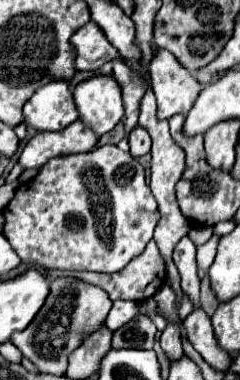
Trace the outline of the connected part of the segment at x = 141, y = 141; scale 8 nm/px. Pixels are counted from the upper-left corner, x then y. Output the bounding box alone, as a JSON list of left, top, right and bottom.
[128,126,150,158]

